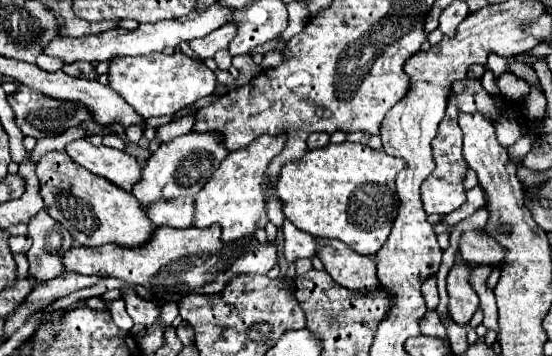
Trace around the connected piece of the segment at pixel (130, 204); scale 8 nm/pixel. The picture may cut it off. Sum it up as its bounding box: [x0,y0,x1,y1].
[37,152,151,246]

